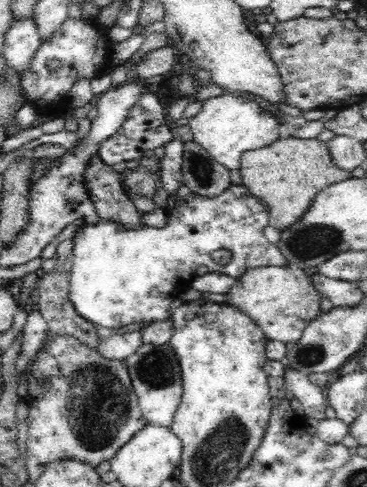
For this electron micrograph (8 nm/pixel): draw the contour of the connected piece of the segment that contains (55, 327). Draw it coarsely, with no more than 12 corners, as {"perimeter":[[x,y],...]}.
{"perimeter":[[74,237],[40,273],[38,313],[47,336],[73,336],[96,349],[96,326],[69,299]]}

